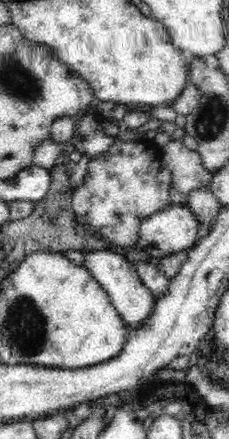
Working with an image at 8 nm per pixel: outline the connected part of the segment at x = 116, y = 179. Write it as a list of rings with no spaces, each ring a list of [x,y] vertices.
[[[116,135],[107,150],[94,157],[88,164],[84,183],[73,191],[71,204],[74,213],[101,234],[106,241],[122,247],[134,245],[143,218],[166,209],[170,205],[171,172],[162,164],[161,148],[150,139],[124,141]]]

